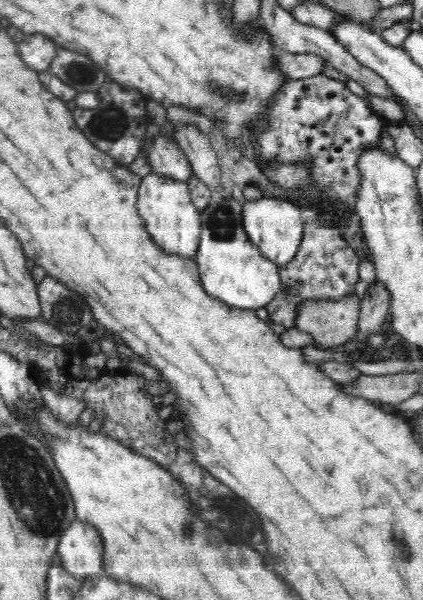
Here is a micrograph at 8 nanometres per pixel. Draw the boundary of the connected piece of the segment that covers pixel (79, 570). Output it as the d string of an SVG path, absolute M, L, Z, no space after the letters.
M73 521L57 545L64 569L75 578L84 580L96 573L104 574L103 538L96 527L83 521Z

